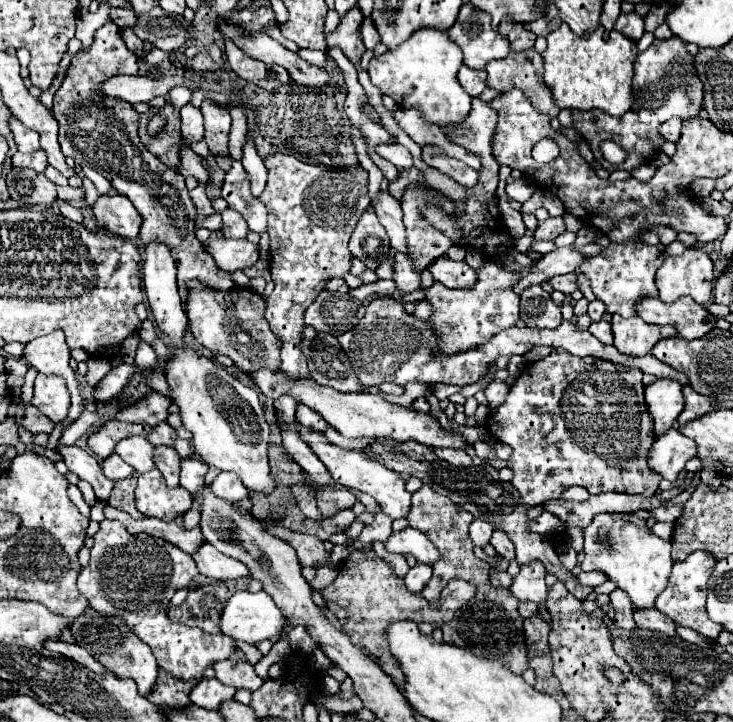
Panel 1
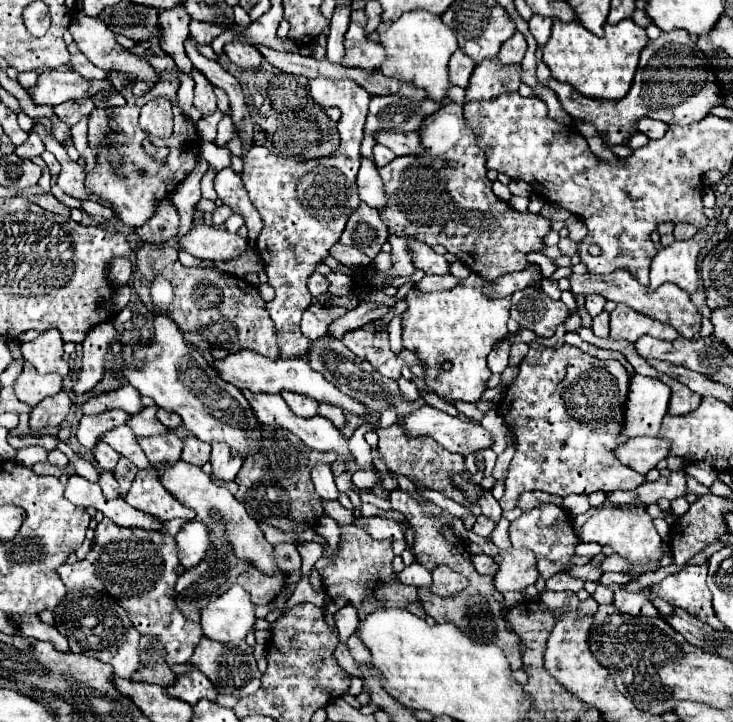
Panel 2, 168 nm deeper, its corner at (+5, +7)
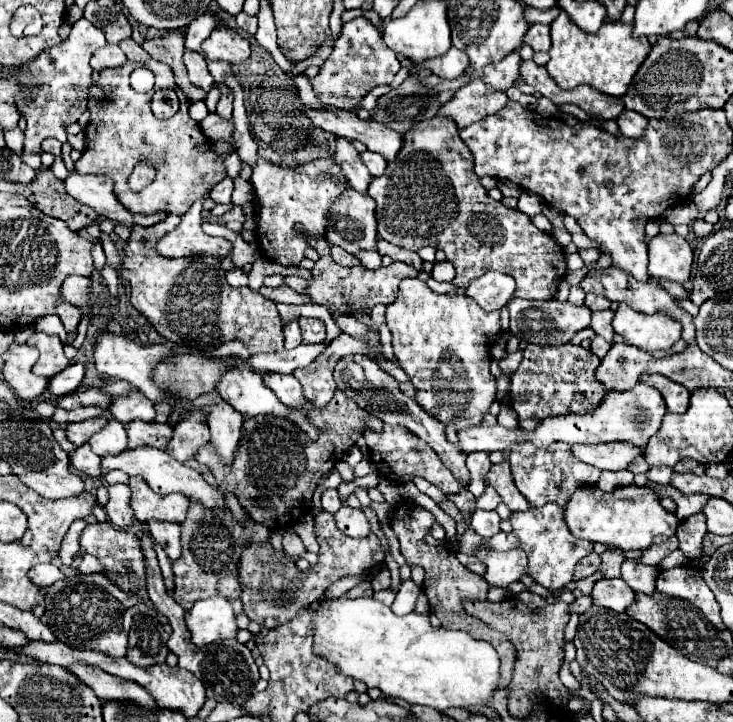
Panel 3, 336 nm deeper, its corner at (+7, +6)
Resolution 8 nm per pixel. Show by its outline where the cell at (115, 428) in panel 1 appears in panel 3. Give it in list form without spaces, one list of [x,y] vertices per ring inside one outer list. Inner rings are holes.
[[[104,416],[100,418],[92,418],[92,420],[84,420],[84,422],[74,422],[66,426],[66,436],[68,440],[78,448],[82,444],[86,444],[90,440],[92,434],[96,434],[108,420]]]

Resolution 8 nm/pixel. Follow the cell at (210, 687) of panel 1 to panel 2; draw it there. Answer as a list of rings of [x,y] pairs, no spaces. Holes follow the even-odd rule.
[[[198,669],[190,671],[190,673],[184,673],[184,675],[178,675],[176,683],[166,687],[166,693],[170,697],[188,701],[190,705],[196,705],[200,699],[216,701],[216,697],[218,697],[218,691],[210,683],[210,679],[204,677],[204,673],[198,671]]]

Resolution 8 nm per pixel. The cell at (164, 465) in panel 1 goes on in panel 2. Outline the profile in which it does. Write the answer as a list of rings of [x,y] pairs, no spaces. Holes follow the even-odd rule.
[[[172,431],[156,437],[138,437],[138,443],[154,469],[162,469],[180,461],[182,439]]]

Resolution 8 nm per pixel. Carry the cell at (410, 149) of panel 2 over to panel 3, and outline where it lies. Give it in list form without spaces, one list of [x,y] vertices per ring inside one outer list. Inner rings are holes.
[[[304,108],[308,118],[334,136],[342,136],[348,140],[360,140],[368,150],[378,152],[384,160],[392,162],[402,148],[402,136],[392,128],[382,126],[374,120],[360,120],[354,112],[336,110],[336,108]]]

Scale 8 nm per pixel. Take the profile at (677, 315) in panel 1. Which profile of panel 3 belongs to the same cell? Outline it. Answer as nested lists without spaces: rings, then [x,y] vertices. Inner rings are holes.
[[[602,268],[602,270],[590,270],[584,280],[580,282],[580,286],[584,288],[584,292],[592,292],[592,294],[600,294],[600,296],[606,296],[608,300],[612,302],[626,302],[628,306],[632,306],[636,312],[642,312],[642,314],[654,314],[656,310],[662,310],[666,312],[668,316],[676,318],[682,322],[682,340],[690,346],[694,342],[694,322],[692,322],[692,316],[688,312],[684,312],[676,302],[674,298],[662,288],[658,286],[656,282],[638,282],[632,278],[632,274],[620,270],[620,268]]]

